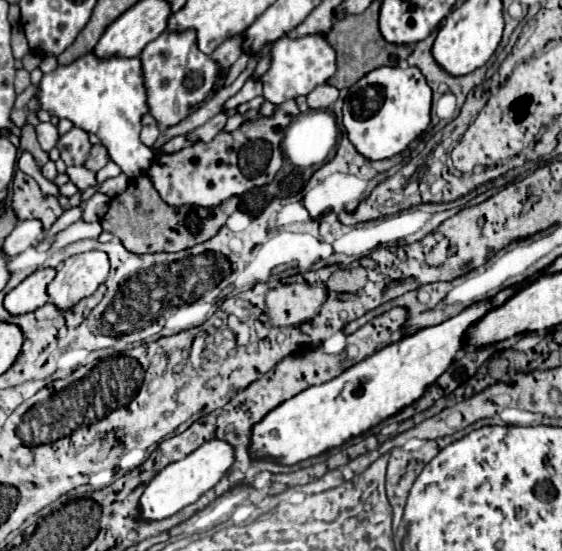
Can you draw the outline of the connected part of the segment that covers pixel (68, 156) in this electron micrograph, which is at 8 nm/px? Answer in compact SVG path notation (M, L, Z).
M72 128L68 134L64 134L60 140L58 140L58 150L60 150L60 158L66 162L66 166L72 166L72 164L82 164L88 156L88 150L90 150L90 140L88 140L88 134L80 128Z

